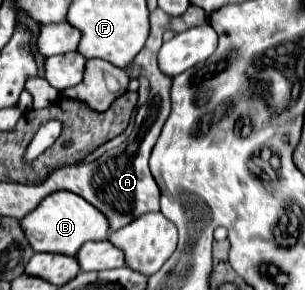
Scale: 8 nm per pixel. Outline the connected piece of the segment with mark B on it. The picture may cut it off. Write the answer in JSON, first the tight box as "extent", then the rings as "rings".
{"extent":[23,190,111,256],"rings":[[[67,190],[49,194],[31,214],[27,214],[23,218],[23,230],[35,252],[59,252],[67,256],[75,256],[89,240],[105,240],[111,232],[109,220],[103,216],[103,212]]]}

